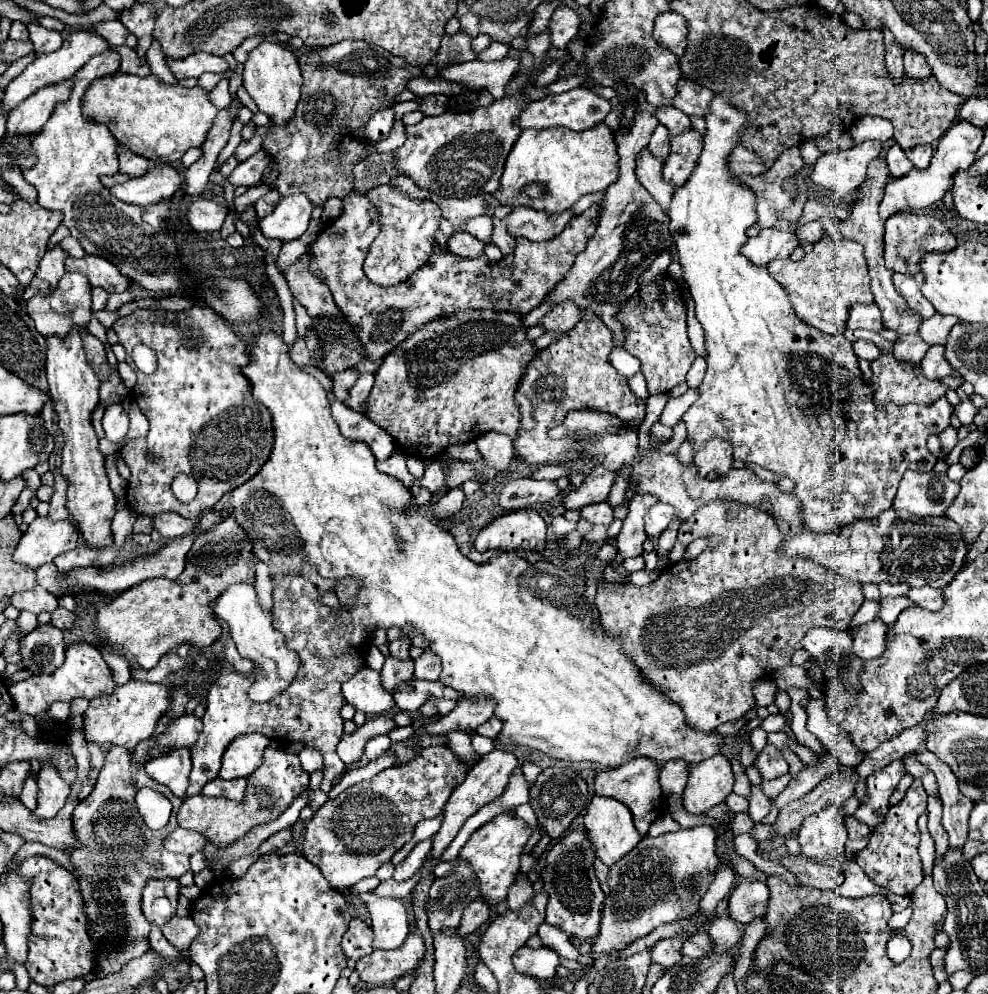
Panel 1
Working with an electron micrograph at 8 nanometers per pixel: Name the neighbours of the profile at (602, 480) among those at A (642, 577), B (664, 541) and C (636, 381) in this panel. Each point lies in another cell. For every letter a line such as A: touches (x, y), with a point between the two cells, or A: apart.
A: apart
B: apart
C: apart

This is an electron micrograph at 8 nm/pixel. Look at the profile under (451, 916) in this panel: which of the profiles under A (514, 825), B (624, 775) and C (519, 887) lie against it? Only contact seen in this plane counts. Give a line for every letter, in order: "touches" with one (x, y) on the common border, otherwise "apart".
A: touches (472, 873)
B: apart
C: apart

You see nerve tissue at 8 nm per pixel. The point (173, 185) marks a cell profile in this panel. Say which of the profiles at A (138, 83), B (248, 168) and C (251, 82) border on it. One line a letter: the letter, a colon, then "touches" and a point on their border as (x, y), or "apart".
A: touches (162, 163)
B: apart
C: apart

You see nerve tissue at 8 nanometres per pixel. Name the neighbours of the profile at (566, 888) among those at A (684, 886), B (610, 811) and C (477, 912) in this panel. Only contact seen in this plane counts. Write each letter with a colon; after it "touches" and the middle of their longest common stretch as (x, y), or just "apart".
A: touches (601, 917)
B: touches (591, 842)
C: apart

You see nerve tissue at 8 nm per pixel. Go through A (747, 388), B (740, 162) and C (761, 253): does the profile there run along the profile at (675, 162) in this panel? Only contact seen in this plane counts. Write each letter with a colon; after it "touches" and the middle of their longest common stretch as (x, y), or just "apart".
A: touches (694, 166)
B: apart
C: apart

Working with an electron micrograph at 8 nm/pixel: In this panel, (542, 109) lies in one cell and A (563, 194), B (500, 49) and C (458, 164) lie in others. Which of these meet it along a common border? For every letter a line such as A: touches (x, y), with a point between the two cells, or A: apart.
A: touches (563, 127)
B: apart
C: touches (517, 115)

